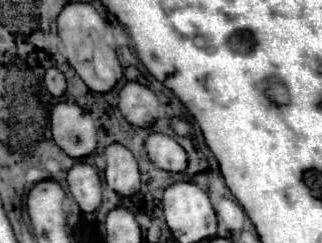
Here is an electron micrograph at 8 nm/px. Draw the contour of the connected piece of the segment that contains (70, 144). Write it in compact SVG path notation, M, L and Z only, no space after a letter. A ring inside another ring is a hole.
M59 102L51 112L55 144L71 158L85 158L95 152L95 124L91 116L73 102Z

